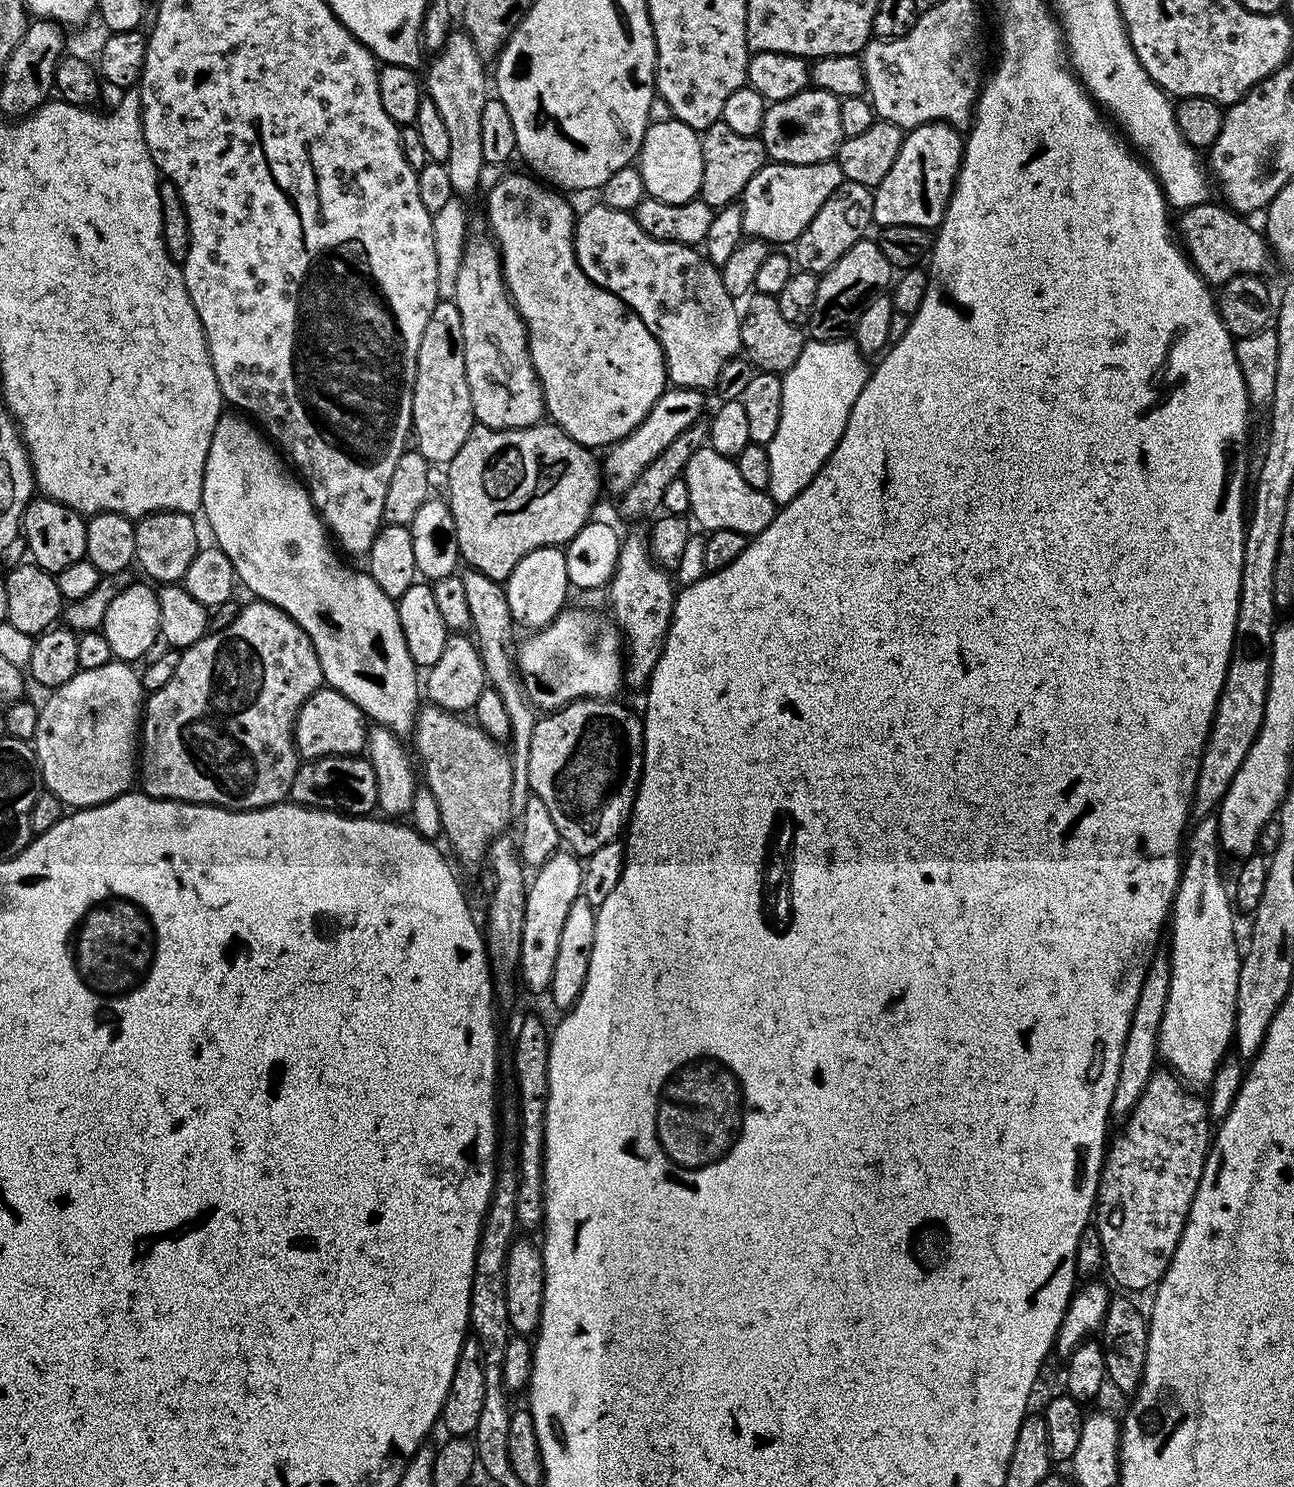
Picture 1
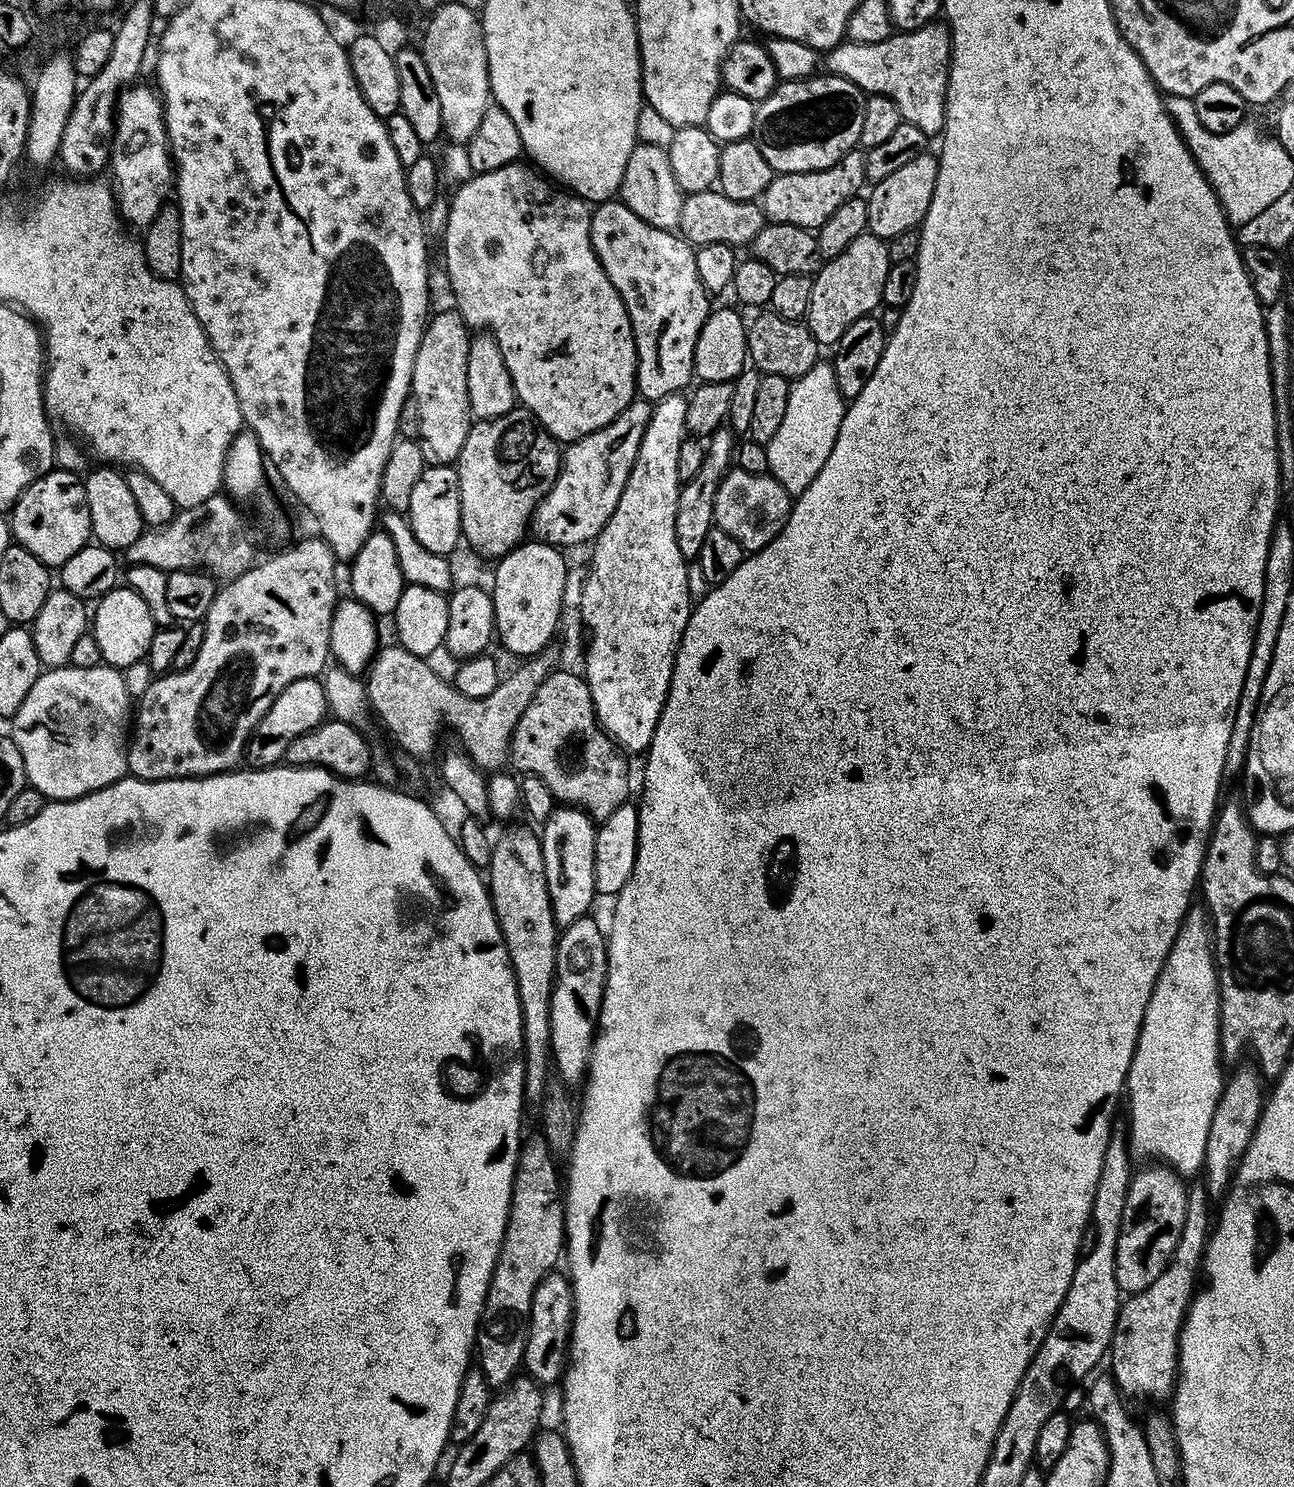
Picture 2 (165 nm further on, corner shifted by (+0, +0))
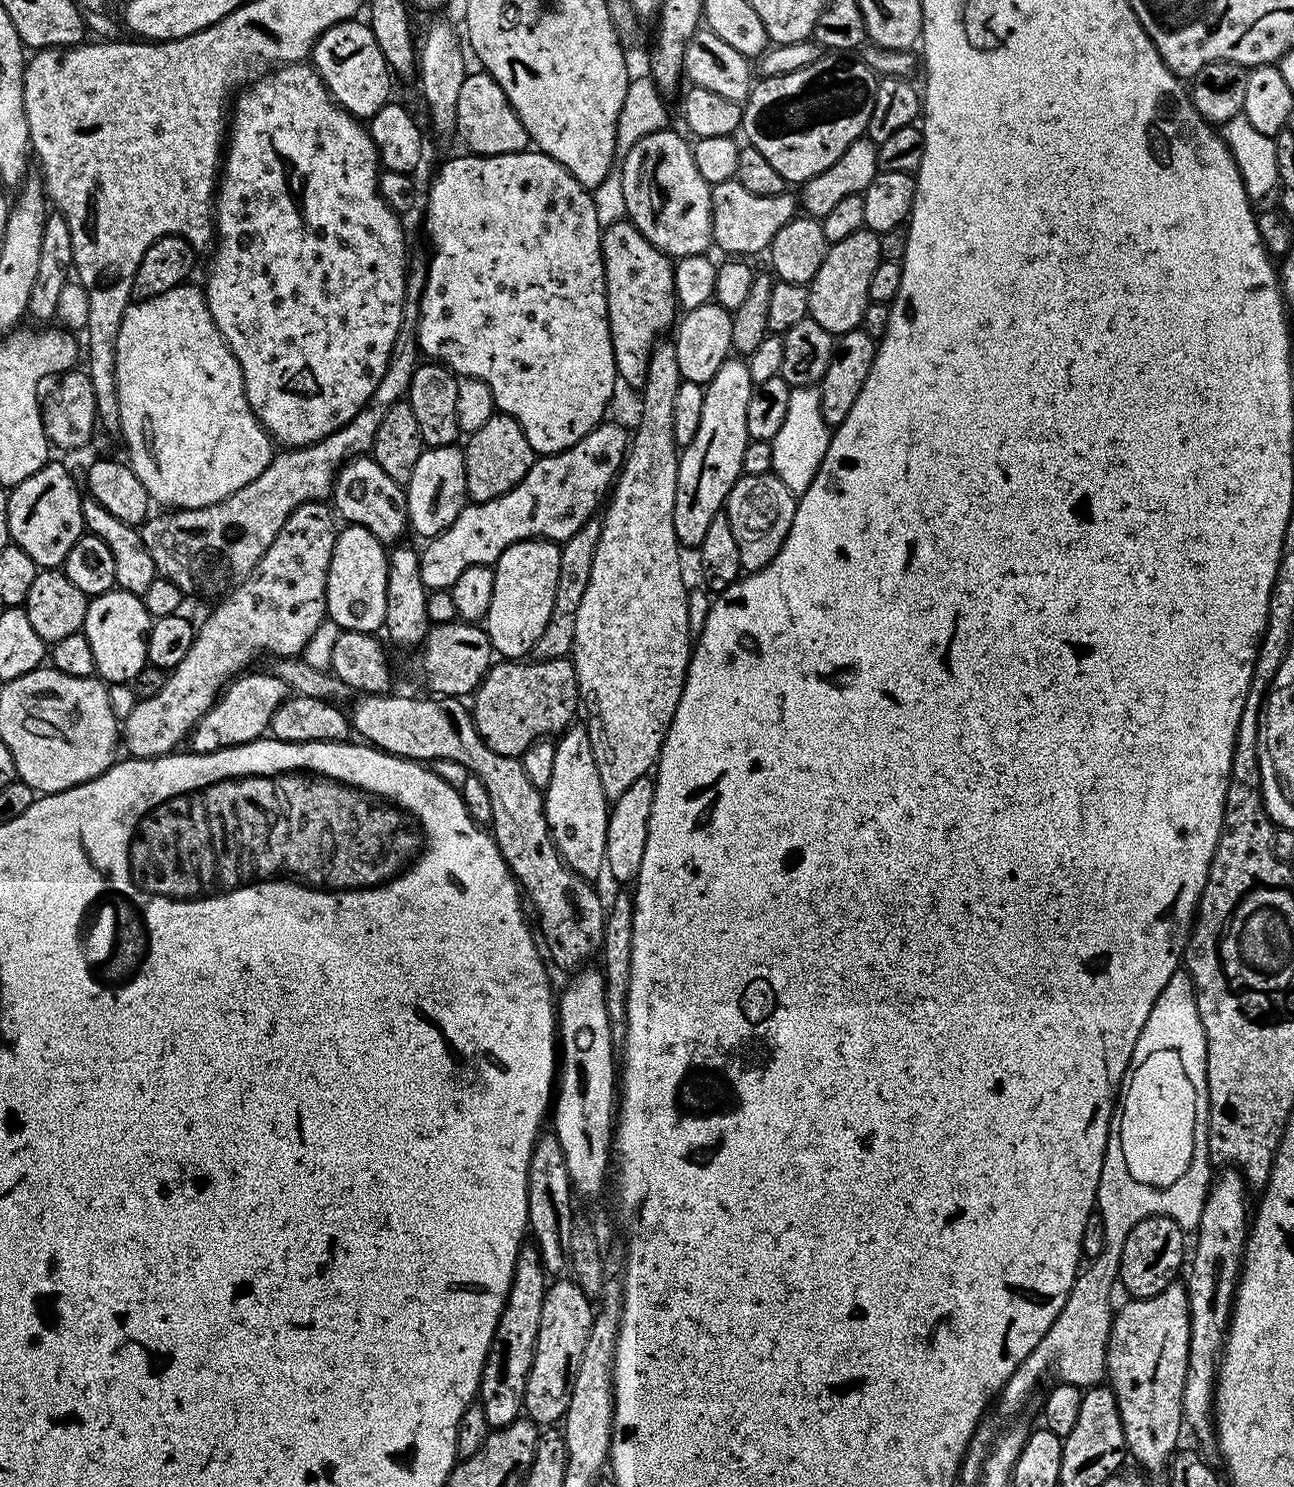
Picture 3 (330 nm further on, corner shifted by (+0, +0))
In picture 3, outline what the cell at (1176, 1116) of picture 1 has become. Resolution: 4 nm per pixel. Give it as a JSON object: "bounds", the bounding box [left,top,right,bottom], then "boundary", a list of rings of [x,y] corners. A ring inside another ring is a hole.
{"bounds":[1119,1216,1186,1300],"boundary":[[[1148,1216],[1138,1222],[1126,1234],[1126,1246],[1122,1246],[1120,1259],[1119,1283],[1129,1293],[1129,1297],[1141,1300],[1154,1298],[1154,1294],[1162,1294],[1166,1286],[1170,1286],[1181,1275],[1186,1264],[1186,1244],[1184,1248],[1185,1229],[1178,1226],[1169,1216]]]}

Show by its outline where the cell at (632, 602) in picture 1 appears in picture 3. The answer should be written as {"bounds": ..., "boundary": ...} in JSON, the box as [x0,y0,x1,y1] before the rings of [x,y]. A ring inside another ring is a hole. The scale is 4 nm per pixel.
{"bounds":[570,342,694,802],"boundary":[[[672,342],[661,343],[652,352],[652,357],[646,370],[646,382],[642,389],[644,395],[644,409],[640,412],[640,425],[636,432],[631,433],[628,454],[624,458],[624,466],[620,469],[614,487],[610,492],[610,499],[602,512],[598,550],[594,550],[594,567],[590,570],[590,582],[586,585],[586,594],[582,594],[582,602],[578,606],[578,623],[574,625],[574,646],[570,653],[572,665],[576,667],[576,677],[580,687],[580,698],[583,711],[588,711],[586,727],[590,734],[590,746],[594,750],[594,762],[598,766],[598,778],[602,778],[602,790],[610,802],[622,798],[627,788],[638,778],[649,775],[656,767],[660,758],[662,742],[668,733],[670,722],[674,718],[674,710],[678,710],[678,702],[682,698],[684,679],[688,673],[688,663],[692,657],[694,635],[687,620],[687,600],[689,585],[684,585],[684,568],[680,565],[682,545],[674,534],[674,506],[676,505],[676,483],[678,482],[678,445],[674,439],[674,398],[678,395],[681,376],[678,370],[677,355]]]}

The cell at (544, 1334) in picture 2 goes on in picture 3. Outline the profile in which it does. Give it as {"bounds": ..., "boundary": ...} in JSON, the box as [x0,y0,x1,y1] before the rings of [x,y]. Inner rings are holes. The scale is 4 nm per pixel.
{"bounds":[523,1278,594,1426],"boundary":[[[564,1278],[553,1279],[544,1295],[542,1323],[538,1325],[538,1342],[524,1395],[523,1415],[538,1426],[559,1425],[567,1414],[571,1390],[582,1363],[594,1313],[593,1301],[588,1301],[589,1293],[575,1279],[560,1279]]]}

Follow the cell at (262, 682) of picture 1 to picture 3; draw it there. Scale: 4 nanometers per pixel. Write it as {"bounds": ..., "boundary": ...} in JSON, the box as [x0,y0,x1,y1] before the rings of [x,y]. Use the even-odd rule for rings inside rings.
{"bounds":[122,502,337,760],"boundary":[[[324,502],[303,504],[294,510],[294,514],[290,514],[286,526],[282,526],[270,550],[262,554],[258,566],[254,566],[248,579],[223,597],[217,603],[220,605],[205,618],[204,625],[201,623],[197,627],[196,641],[194,646],[190,646],[190,654],[186,654],[186,658],[182,658],[182,662],[168,672],[166,686],[162,686],[154,698],[137,700],[134,710],[130,710],[130,714],[122,721],[122,744],[128,747],[129,757],[150,760],[153,756],[175,753],[181,747],[179,744],[189,739],[201,716],[212,709],[226,685],[253,667],[252,660],[259,656],[299,657],[303,653],[306,642],[310,642],[310,634],[318,630],[328,610],[326,578],[337,533],[337,529],[332,528],[332,516],[334,520],[333,509]]]}

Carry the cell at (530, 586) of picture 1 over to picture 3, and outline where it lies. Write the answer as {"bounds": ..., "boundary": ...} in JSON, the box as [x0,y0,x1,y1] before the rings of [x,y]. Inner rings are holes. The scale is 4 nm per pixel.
{"bounds":[486,538,560,662],"boundary":[[[533,538],[509,546],[494,565],[494,594],[490,598],[490,610],[486,617],[486,631],[492,643],[493,653],[516,662],[531,653],[534,642],[542,638],[546,622],[550,622],[550,610],[554,610],[554,586],[558,586],[558,562],[560,549],[553,541]]]}

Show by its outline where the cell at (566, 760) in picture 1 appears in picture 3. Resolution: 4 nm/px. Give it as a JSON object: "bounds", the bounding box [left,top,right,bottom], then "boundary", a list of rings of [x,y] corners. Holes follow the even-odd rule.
{"bounds":[470,659,581,758],"boundary":[[[571,659],[536,660],[528,662],[496,662],[484,675],[484,681],[476,687],[470,700],[472,721],[476,723],[478,734],[498,754],[506,754],[517,758],[523,757],[524,752],[533,740],[551,737],[559,734],[577,719],[576,708],[581,707],[580,687],[576,677],[576,667]]]}

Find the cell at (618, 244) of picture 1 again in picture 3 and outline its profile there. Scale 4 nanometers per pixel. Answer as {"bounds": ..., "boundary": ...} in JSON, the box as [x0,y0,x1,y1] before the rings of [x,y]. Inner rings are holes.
{"bounds":[600,219,678,390],"boundary":[[[627,219],[607,225],[603,229],[600,237],[600,249],[604,255],[606,306],[608,307],[610,342],[614,350],[616,374],[621,385],[629,384],[630,387],[640,390],[643,389],[646,382],[646,370],[652,352],[661,343],[662,337],[660,335],[668,327],[671,329],[678,320],[678,305],[674,290],[674,260],[660,248],[655,248]]]}

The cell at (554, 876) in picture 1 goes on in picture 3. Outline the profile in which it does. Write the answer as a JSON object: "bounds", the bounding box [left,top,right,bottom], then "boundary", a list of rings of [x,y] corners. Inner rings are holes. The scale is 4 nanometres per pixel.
{"bounds":[543,722,610,882],"boundary":[[[580,722],[573,723],[559,733],[555,745],[550,786],[543,789],[546,822],[564,865],[592,882],[606,858],[610,801],[602,790],[602,778],[598,778],[598,766],[594,762],[594,750],[590,746],[587,727]]]}

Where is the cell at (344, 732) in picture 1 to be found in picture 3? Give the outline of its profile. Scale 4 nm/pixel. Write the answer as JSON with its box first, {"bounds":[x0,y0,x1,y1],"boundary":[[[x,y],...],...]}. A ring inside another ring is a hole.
{"bounds":[190,670,290,752],"boundary":[[[249,670],[236,677],[216,698],[209,712],[201,716],[190,733],[190,748],[194,752],[217,752],[239,744],[249,744],[261,739],[271,729],[274,710],[290,699],[286,682],[275,676],[272,670]]]}

